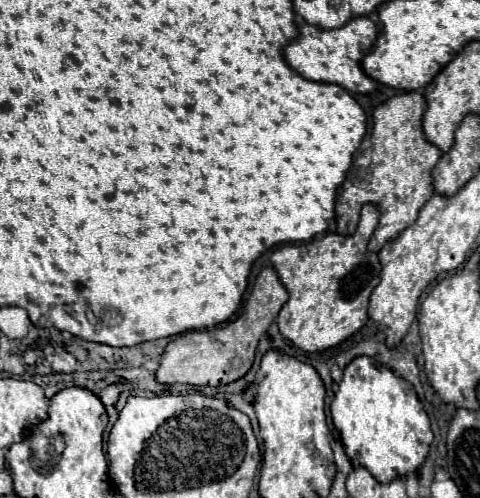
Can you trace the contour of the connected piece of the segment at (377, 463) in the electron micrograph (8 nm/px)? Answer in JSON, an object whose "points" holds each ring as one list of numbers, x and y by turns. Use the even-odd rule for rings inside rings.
{"points":[[359,356,347,368,343,370,343,380,339,384,339,390,331,402,331,418,335,428,341,434,341,442,345,448,345,454,351,462,357,462,365,470,369,470,377,482,391,482,393,478,403,478,407,474,413,474,421,468,421,464,427,458,429,446,433,442,433,432,429,424,429,416,425,414,421,402,417,400,417,394,409,382,399,378,393,370,387,366,377,364,377,360,369,356]]}

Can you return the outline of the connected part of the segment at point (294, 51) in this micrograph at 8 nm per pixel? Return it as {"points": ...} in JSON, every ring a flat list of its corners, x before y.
{"points":[[357,16,349,24,337,30,321,30,317,26,301,26,299,36,285,48,285,58,293,70,313,82,339,84,355,94,371,94,377,90,377,82,363,72,363,58,371,52,377,40,377,26,367,16]]}

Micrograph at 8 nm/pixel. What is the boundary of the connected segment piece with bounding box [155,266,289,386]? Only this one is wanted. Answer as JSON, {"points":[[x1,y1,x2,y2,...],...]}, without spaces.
{"points":[[269,266,263,268,263,272,257,276,255,286,247,298,247,306,243,310,243,316,237,316,233,324,225,324,219,330,195,330,185,332,171,340,165,346,165,352,161,354,161,364,155,372,155,380,161,384,189,384,189,386,223,386,231,384,247,374,247,370,253,366,255,350,259,344,259,338,267,332,275,316,279,314,281,306,287,302,287,290,279,282,277,272]]}

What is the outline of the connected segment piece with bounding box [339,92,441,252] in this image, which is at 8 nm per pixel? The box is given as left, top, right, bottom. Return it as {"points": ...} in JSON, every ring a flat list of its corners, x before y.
{"points":[[405,92,377,106,373,112,371,132,373,146,355,158,353,168,347,172,347,180,339,188,339,214,347,224,345,230,355,230,363,204,375,204,379,208,379,226,369,240,371,252,379,252,383,244,395,240,405,228,409,228,417,220,425,202,435,194,431,170,437,164,441,150,429,144,423,136,421,120,425,108,427,102,419,92]]}

